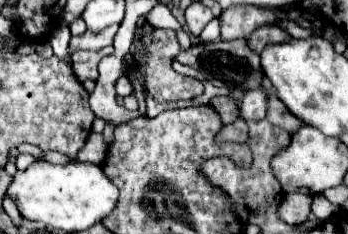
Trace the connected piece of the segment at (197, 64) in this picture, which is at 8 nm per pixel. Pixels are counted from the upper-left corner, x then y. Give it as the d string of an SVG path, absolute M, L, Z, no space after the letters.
M235 39L235 41L219 41L219 43L199 43L199 45L191 45L191 49L187 51L179 51L175 55L175 61L185 63L195 67L197 71L201 71L209 83L217 85L217 87L229 87L229 89L259 89L261 87L261 79L263 79L263 71L259 65L259 55L253 53L247 47L245 39Z

